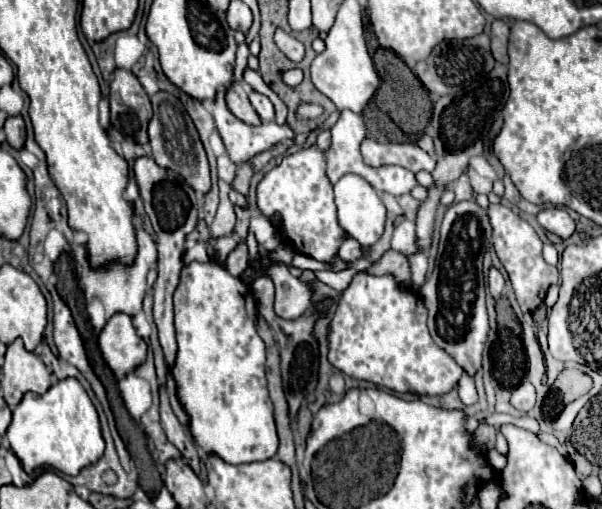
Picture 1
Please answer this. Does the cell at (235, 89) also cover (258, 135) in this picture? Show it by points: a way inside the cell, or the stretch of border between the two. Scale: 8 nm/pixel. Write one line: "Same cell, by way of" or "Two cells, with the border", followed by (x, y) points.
Two cells, with the border (226, 100), (230, 112), (238, 120), (242, 120), (242, 122), (250, 126), (261, 126), (263, 123)

